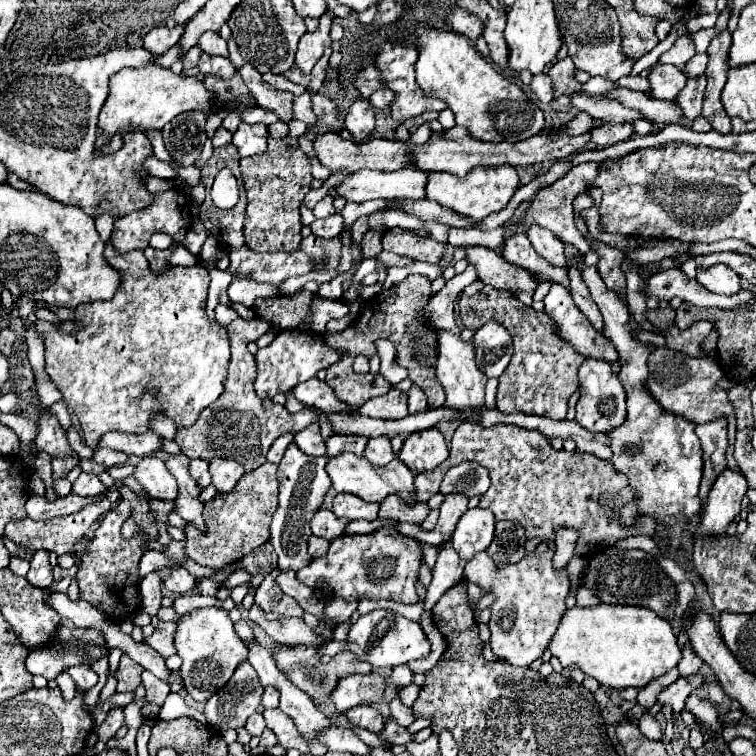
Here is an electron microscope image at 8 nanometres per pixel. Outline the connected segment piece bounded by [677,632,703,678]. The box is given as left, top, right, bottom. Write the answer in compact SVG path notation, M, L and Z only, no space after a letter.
M681 632L681 634L679 634L679 648L683 650L683 658L681 658L681 660L679 660L679 664L677 664L679 676L681 676L681 678L685 678L685 676L693 676L693 674L697 674L697 670L699 670L699 666L701 666L703 662L701 662L701 660L695 656L695 652L691 650L689 640L687 640L685 632Z

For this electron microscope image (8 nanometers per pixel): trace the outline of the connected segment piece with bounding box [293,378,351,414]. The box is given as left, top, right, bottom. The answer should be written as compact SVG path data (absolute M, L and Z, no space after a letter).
M311 378L307 382L301 382L293 388L293 396L307 404L307 406L313 406L317 410L323 410L323 412L343 412L343 410L351 410L351 406L339 402L331 390L331 386L319 378Z

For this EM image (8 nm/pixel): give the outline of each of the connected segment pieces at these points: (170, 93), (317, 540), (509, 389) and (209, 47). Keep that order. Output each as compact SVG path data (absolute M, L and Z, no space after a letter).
M157 64L145 68L121 68L109 78L109 96L99 114L99 128L101 136L107 144L113 136L125 136L133 132L131 128L139 130L161 130L167 122L171 122L177 114L187 110L203 110L209 114L213 106L213 94L205 90L203 82L189 76L177 76L169 68L161 68Z
M312 534L308 541L308 552L313 558L325 556L329 545L330 543L327 540Z
M479 280L461 292L459 308L465 328L479 330L483 324L495 318L513 338L513 358L507 370L499 376L497 410L505 414L525 412L565 420L567 400L577 390L577 370L585 356L577 354L577 350L567 342L561 342L553 320L545 312L537 312L531 306L521 304L521 300L517 300L511 292L491 288Z
M205 32L199 39L199 46L210 55L229 56L227 42L219 36L218 32Z

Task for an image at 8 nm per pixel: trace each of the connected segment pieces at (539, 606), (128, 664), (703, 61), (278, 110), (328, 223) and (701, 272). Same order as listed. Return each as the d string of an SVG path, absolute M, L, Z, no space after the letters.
M487 552L473 556L465 566L465 580L477 584L479 588L493 590L497 600L493 602L489 630L491 630L491 648L499 660L505 660L513 666L529 666L533 660L541 658L543 650L549 646L553 632L561 616L565 614L565 598L569 594L569 578L565 568L553 570L551 566L553 552L541 556L527 554L521 562L505 566L503 570L495 568Z
M123 656L119 662L119 670L117 670L116 692L134 691L141 684L141 672L143 672L143 668L137 662Z
M695 54L695 56L685 64L685 74L687 74L689 78L699 78L699 76L703 76L705 66L707 66L707 54Z
M245 62L241 68L237 68L237 74L241 74L243 82L247 84L247 88L251 90L251 94L255 96L255 100L261 108L273 110L283 122L289 122L293 118L293 114L291 114L293 94L291 92L281 92L281 90L275 90L273 86L269 86L261 78L261 74L253 68L253 64L249 64L249 62Z
M333 214L329 218L323 218L323 220L315 220L311 224L311 230L315 236L321 236L321 238L335 238L341 234L343 230L343 216L341 214Z
M715 264L713 268L697 268L697 282L717 294L735 294L741 288L739 276L731 268L725 268L725 264Z

